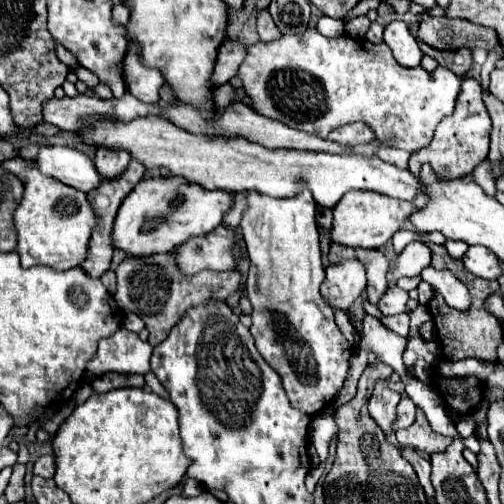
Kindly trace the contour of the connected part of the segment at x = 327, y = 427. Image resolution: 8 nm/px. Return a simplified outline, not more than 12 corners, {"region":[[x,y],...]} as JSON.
{"region":[[316,416],[310,438],[320,462],[328,456],[330,438],[338,434],[334,416]]}

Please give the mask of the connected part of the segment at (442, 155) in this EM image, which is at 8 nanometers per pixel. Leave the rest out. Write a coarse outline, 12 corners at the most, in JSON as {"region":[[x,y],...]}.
{"region":[[464,78],[456,108],[428,148],[411,154],[442,178],[468,176],[486,156],[492,120],[480,82]]}

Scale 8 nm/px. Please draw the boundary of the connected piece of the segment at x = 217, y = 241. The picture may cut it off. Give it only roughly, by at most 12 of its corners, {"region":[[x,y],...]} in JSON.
{"region":[[224,222],[172,254],[184,276],[232,270],[236,234]]}

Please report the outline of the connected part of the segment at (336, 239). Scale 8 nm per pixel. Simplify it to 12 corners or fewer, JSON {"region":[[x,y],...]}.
{"region":[[348,192],[334,208],[330,242],[380,248],[412,208],[396,202]]}

